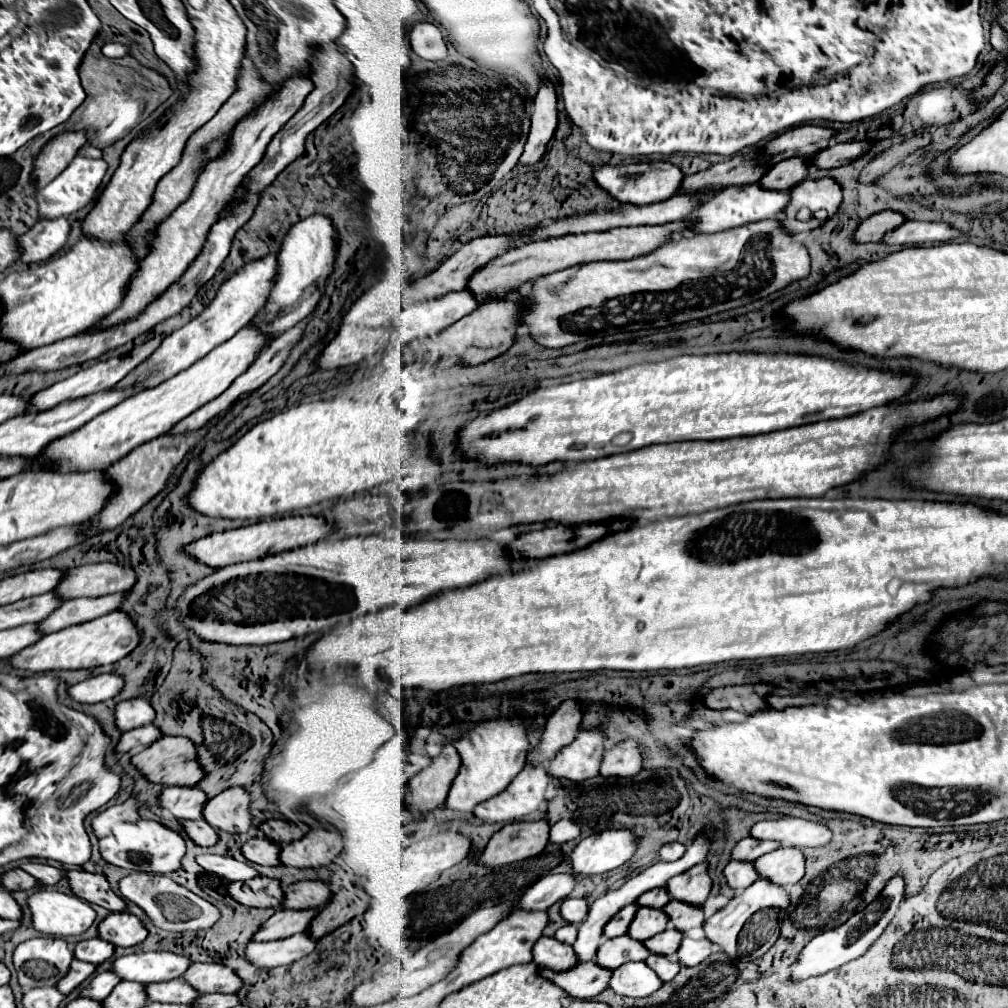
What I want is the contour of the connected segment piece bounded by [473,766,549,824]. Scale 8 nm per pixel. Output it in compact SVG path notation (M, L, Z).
M527 766L503 794L479 804L473 814L483 822L519 822L543 806L547 784L543 766Z

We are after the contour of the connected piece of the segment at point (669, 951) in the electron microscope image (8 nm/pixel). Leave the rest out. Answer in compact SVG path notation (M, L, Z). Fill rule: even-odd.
M667 928L665 932L649 938L643 942L643 946L647 946L647 950L651 954L663 954L663 956L673 956L679 950L679 942L683 940L683 934L679 934L679 930L675 928Z

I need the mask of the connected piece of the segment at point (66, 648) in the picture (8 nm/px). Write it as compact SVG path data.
M115 610L105 614L103 618L95 618L91 622L69 626L55 634L47 634L39 638L35 644L19 650L9 658L9 664L17 670L29 670L35 674L47 674L53 670L81 670L81 668L97 668L103 664L113 664L119 658L125 658L139 644L137 626L131 616Z

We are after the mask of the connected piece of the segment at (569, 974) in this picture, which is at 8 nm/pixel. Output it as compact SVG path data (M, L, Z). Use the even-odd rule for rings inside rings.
M583 962L565 972L539 968L539 974L563 988L571 998L583 1000L591 1000L593 996L603 992L603 988L607 988L607 978L611 978L611 972L603 970L595 962Z

